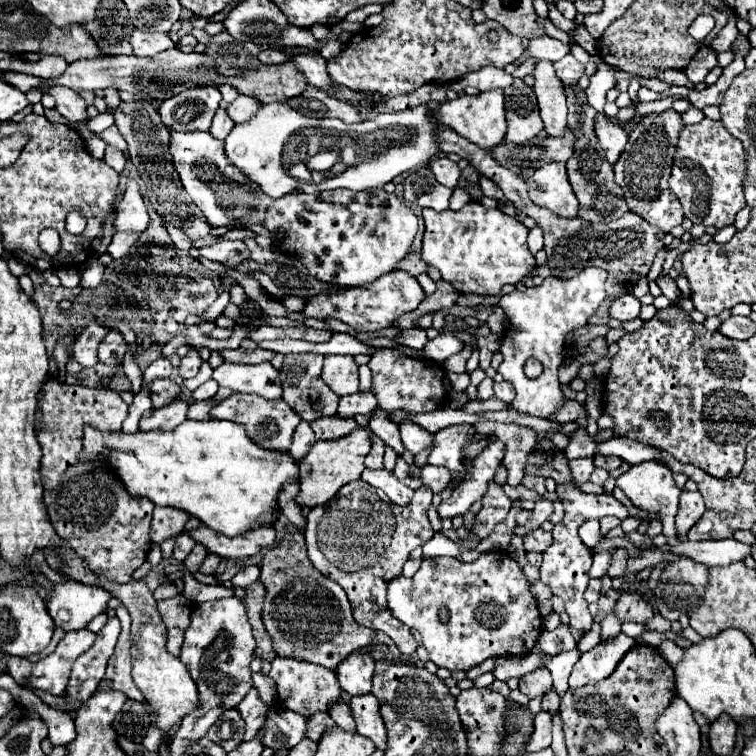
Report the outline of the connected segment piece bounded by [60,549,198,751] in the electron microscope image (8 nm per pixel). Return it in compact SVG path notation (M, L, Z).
M64 549L64 569L60 569L60 575L72 577L74 581L84 583L84 585L102 587L112 597L120 599L122 605L128 609L128 613L132 617L132 629L130 629L130 633L132 633L132 677L134 677L134 683L138 685L138 689L146 695L150 707L158 713L156 727L150 727L142 745L148 751L156 751L162 741L162 735L170 733L170 727L174 723L182 721L184 715L188 715L190 711L194 711L198 707L198 689L196 689L194 681L190 679L190 673L184 667L184 663L180 661L180 657L174 657L166 651L166 625L162 623L162 617L158 613L156 599L152 597L152 591L142 581L130 581L126 585L120 585L114 581L104 581L104 579L94 577L94 573L80 561L80 557L76 557L76 553L72 553L72 549Z

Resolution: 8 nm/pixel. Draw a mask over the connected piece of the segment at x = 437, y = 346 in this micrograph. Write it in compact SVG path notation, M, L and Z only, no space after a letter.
M444 331L444 333L440 333L436 339L428 341L422 351L424 351L424 357L426 357L426 359L442 363L442 361L448 359L450 355L458 353L460 347L462 347L460 339L456 339L456 335L454 335L452 331Z

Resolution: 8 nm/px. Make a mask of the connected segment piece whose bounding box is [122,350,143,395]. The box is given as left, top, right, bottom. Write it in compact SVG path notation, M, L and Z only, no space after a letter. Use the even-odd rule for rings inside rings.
M130 350L126 351L126 355L124 356L124 361L122 362L124 366L124 373L132 384L132 392L134 395L141 390L143 383L143 373L139 369L138 365L134 362L132 354Z

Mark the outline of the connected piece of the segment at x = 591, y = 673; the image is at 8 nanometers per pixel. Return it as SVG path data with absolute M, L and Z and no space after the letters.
M618 633L614 639L600 641L594 649L582 653L578 663L574 665L574 671L570 675L570 687L582 687L586 683L596 683L608 677L616 665L620 663L620 657L634 645L636 641L628 637L626 633Z

